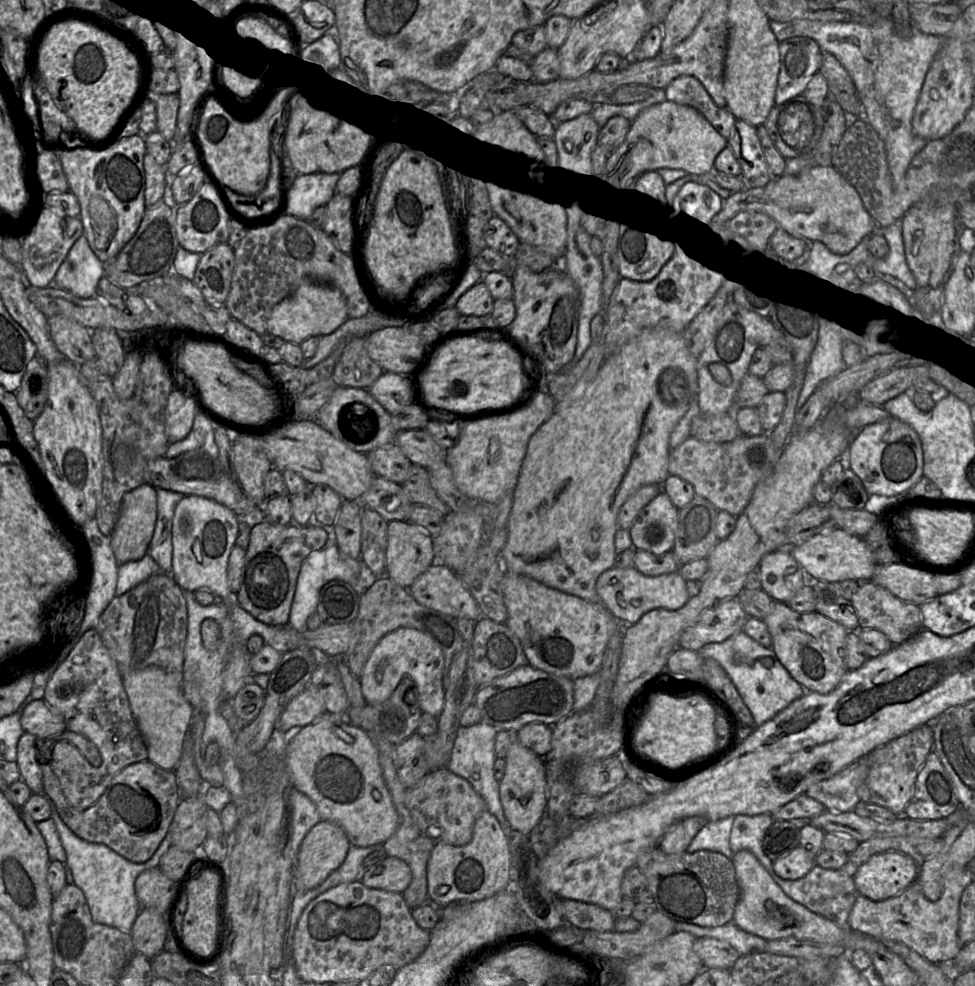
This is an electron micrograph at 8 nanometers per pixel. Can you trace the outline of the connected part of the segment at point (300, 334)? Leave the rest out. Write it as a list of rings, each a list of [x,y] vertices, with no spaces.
[[[303,280],[291,295],[273,307],[267,321],[267,332],[286,342],[301,344],[310,337],[322,337],[334,332],[348,318],[346,299],[337,287],[313,280]]]

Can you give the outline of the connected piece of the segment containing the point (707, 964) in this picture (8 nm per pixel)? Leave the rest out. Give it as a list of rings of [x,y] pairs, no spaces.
[[[713,937],[697,938],[693,949],[700,958],[704,968],[730,970],[740,957],[738,951],[729,943]]]

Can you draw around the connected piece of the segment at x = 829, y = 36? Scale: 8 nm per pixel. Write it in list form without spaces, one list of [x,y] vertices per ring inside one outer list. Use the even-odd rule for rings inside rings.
[[[880,18],[873,24],[860,24],[858,22],[826,22],[807,19],[795,19],[789,22],[770,20],[770,28],[778,42],[802,36],[813,39],[824,52],[831,53],[848,71],[863,107],[865,118],[876,130],[883,140],[887,155],[887,162],[894,185],[898,185],[915,157],[928,141],[917,136],[912,128],[912,118],[921,89],[929,70],[930,64],[941,49],[945,39],[932,34],[925,34],[913,27],[910,38],[901,38],[895,33],[895,24],[892,18]]]

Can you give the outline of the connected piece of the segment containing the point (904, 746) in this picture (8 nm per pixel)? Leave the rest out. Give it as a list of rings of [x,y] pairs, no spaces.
[[[929,724],[920,725],[872,750],[866,755],[870,760],[868,776],[857,790],[860,801],[888,808],[897,816],[903,816],[912,797],[919,770],[932,750],[933,732]]]

